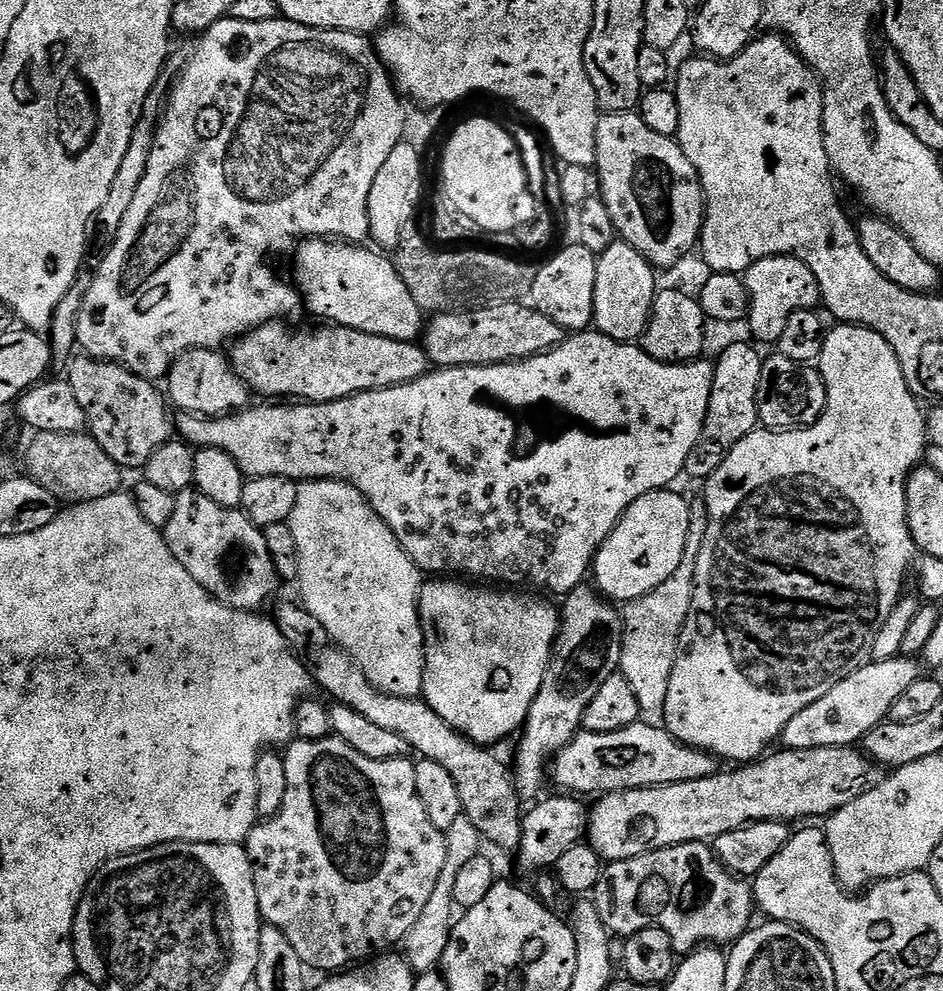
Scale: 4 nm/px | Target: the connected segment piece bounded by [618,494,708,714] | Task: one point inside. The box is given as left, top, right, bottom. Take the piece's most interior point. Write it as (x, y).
(651, 625)

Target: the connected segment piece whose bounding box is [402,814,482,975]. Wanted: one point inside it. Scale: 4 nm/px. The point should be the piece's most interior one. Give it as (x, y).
(425, 942)

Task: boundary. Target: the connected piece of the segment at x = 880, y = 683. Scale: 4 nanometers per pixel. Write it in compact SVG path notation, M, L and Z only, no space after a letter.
M903 654L893 660L872 660L863 664L857 672L850 674L850 678L838 682L834 690L822 694L818 702L794 714L794 718L786 724L786 730L782 730L779 743L785 749L794 750L859 745L864 736L870 734L870 730L874 730L891 717L894 702L898 702L898 698L902 698L902 694L910 686L914 686L914 682L922 679L920 668L922 669L922 664L919 659Z

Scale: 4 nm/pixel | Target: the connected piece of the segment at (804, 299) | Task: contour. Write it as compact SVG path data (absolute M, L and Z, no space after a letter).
M771 256L770 258L762 258L758 262L754 262L754 266L750 266L748 271L742 276L746 290L748 291L748 318L746 327L752 331L751 339L757 345L764 344L775 345L782 338L782 330L786 327L786 321L790 319L790 314L798 314L799 312L811 312L821 307L820 299L820 283L818 278L814 278L814 270L810 270L810 266L806 266L806 262L802 262L797 256Z

